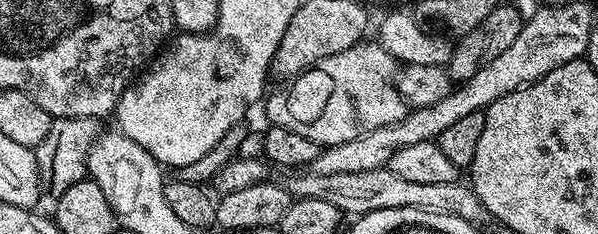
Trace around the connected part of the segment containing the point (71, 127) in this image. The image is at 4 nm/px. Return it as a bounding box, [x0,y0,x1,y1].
[34,119,100,217]

